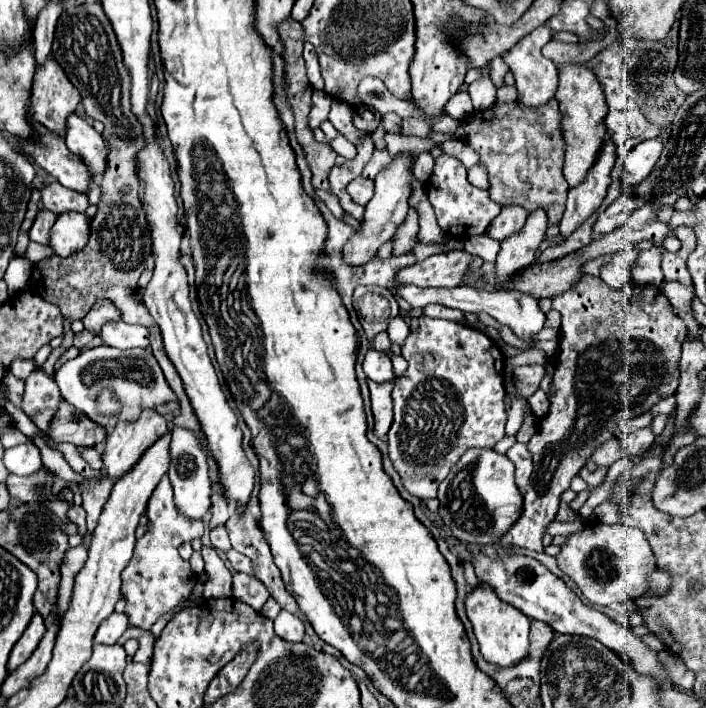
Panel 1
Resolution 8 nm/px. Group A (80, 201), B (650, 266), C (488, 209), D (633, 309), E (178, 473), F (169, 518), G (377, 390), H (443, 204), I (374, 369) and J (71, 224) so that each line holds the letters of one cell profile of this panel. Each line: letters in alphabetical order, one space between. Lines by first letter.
A
B
C H
D
E
F
G
I
J

